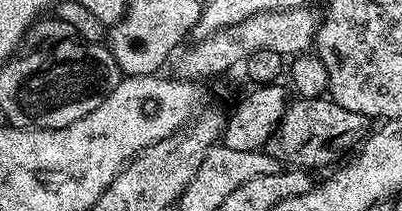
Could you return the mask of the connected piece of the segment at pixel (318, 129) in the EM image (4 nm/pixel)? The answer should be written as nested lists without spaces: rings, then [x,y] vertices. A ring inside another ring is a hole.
[[[328,96],[302,97],[295,101],[294,105],[292,102],[286,108],[279,127],[268,143],[273,156],[286,166],[306,171],[321,169],[324,165],[336,166],[346,154],[360,146],[370,132],[370,118],[359,115],[359,111],[347,111],[347,107],[339,107],[339,103]]]

